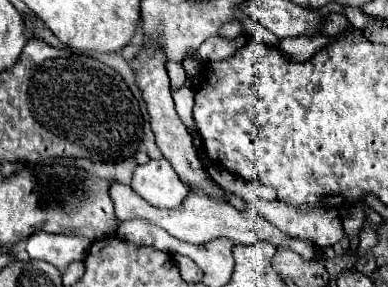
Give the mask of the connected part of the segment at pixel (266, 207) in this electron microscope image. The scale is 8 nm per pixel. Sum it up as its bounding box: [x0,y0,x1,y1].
[258,201,344,249]

